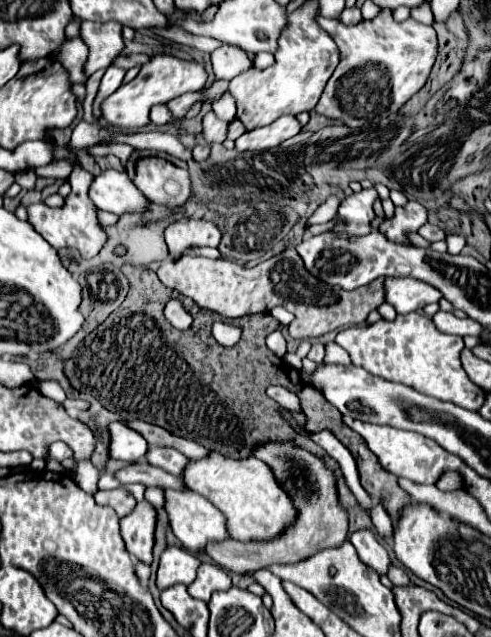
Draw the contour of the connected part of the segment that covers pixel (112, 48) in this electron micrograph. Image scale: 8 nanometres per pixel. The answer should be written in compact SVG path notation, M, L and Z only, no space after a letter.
M84 21L80 25L80 39L88 47L88 59L84 65L86 77L96 73L98 69L108 69L114 57L122 51L122 25L108 21L108 23L92 23Z

